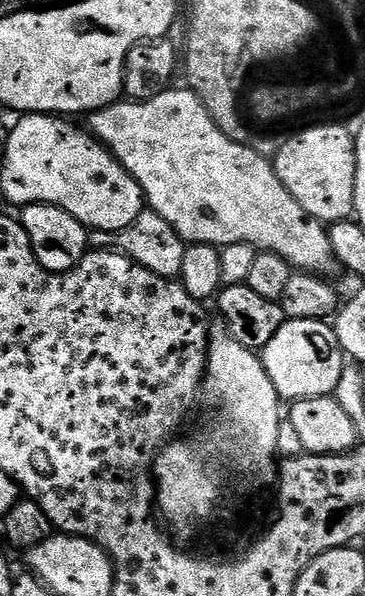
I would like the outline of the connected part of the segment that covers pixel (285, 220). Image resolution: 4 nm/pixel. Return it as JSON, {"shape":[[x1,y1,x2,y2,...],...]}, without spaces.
{"shape":[[166,88,154,98,118,100,111,106,105,106,101,110,94,110,87,118,87,122,89,122,87,126,93,137,101,145,107,147,123,164,123,168,127,173,141,185,141,192,145,195,148,209,154,210,159,216,163,216,163,220,167,220,167,224,171,224,171,228,175,228,177,235,180,238,184,238,186,243,196,244,202,242,208,246,224,248,231,244,243,244,246,242,248,246,253,246,258,252,283,256,283,260,287,260,294,271,320,274,322,276,328,275,330,273,328,270,335,266,335,259,326,223,320,222,319,219,311,217,307,212,303,212,303,208,299,208,299,200,295,200,295,196,291,196,291,192,287,192,287,188,283,188,279,176,273,170,272,161,266,155,253,146,244,146,243,143,228,138,217,127,215,120,211,120,207,108,192,90,188,88,182,88,182,90,173,89]]}

